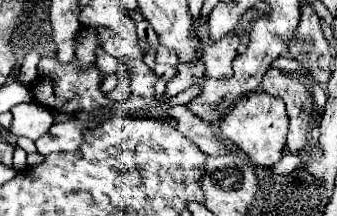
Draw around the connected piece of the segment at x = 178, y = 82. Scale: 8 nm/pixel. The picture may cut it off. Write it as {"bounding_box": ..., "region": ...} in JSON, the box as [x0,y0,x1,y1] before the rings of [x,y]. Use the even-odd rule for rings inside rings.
{"bounding_box":[163,62,205,98],"region":[[[195,62],[195,64],[177,64],[177,76],[167,84],[163,98],[173,98],[175,94],[179,94],[181,90],[185,90],[191,84],[197,84],[205,78],[205,68],[203,62]]]}

